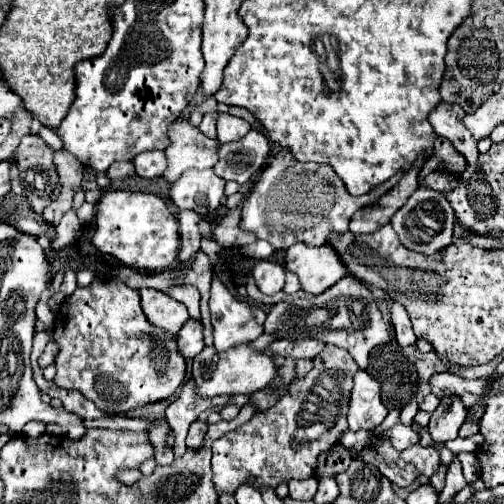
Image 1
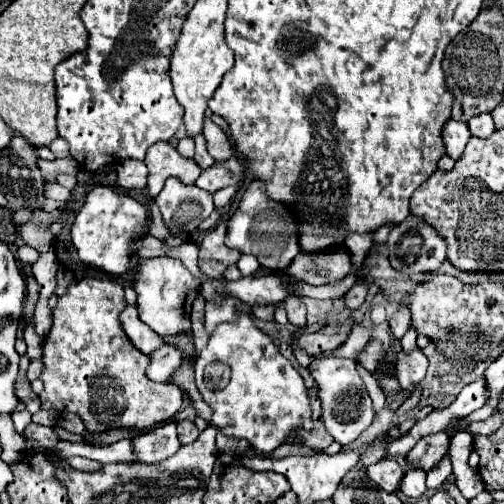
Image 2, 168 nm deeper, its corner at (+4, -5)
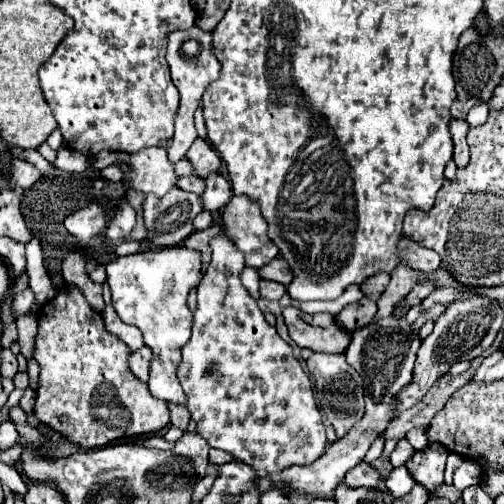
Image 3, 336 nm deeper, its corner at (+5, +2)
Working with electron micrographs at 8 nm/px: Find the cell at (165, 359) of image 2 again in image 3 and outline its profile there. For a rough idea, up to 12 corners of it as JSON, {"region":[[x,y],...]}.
{"region":[[150,348],[132,352],[130,372],[142,382],[148,380]]}

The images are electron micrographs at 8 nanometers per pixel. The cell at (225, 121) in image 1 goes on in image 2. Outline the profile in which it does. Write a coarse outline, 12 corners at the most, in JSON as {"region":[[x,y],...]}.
{"region":[[205,119],[203,135],[215,161],[235,153],[229,135],[211,119]]}

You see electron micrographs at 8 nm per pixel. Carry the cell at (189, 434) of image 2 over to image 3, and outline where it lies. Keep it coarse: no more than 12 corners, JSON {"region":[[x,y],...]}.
{"region":[[168,404],[170,424],[186,430],[190,412],[182,404]]}

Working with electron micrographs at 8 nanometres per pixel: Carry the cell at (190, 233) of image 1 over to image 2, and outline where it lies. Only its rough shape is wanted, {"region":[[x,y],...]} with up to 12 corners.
{"region":[[143,259],[135,291],[141,319],[183,351],[169,381],[213,417],[189,357],[195,279],[179,259]]}

